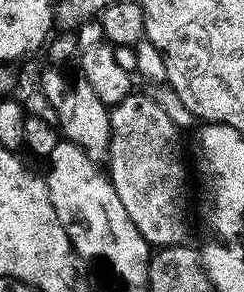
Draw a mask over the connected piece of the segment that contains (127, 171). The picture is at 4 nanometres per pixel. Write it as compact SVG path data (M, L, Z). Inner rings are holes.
M131 91L125 99L118 105L110 109L110 151L108 154L108 176L110 181L116 187L116 195L120 195L120 203L124 203L124 211L128 211L128 219L136 223L136 231L152 247L181 245L187 239L186 237L186 165L182 162L182 145L178 142L180 130L175 126L168 115L164 113L160 103L154 100L153 96Z

